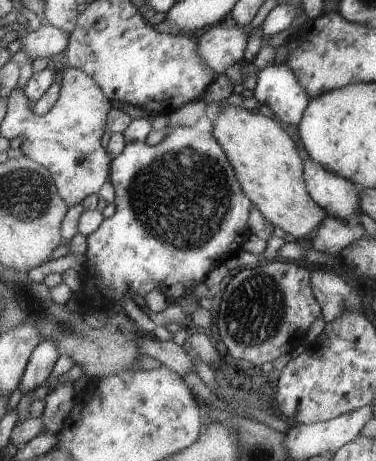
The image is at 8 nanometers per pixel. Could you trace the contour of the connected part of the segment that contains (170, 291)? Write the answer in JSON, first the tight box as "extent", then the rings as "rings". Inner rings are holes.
{"extent":[85,101,254,336],"rings":[[[196,101],[179,108],[169,117],[169,134],[155,146],[147,144],[147,136],[153,130],[153,116],[133,120],[124,136],[127,147],[120,156],[113,158],[110,182],[116,190],[116,212],[107,218],[101,227],[87,238],[88,249],[85,255],[97,272],[98,284],[107,288],[106,294],[111,294],[113,300],[107,305],[94,306],[89,302],[92,310],[103,308],[107,312],[107,326],[134,336],[135,322],[127,317],[120,303],[122,297],[128,297],[131,290],[143,298],[137,305],[146,310],[144,298],[152,291],[159,290],[167,298],[176,300],[189,294],[201,282],[205,281],[222,256],[237,254],[243,244],[251,238],[249,227],[251,208],[254,203],[241,188],[235,168],[231,166],[223,146],[214,134],[214,122],[209,116],[208,104]]]}

